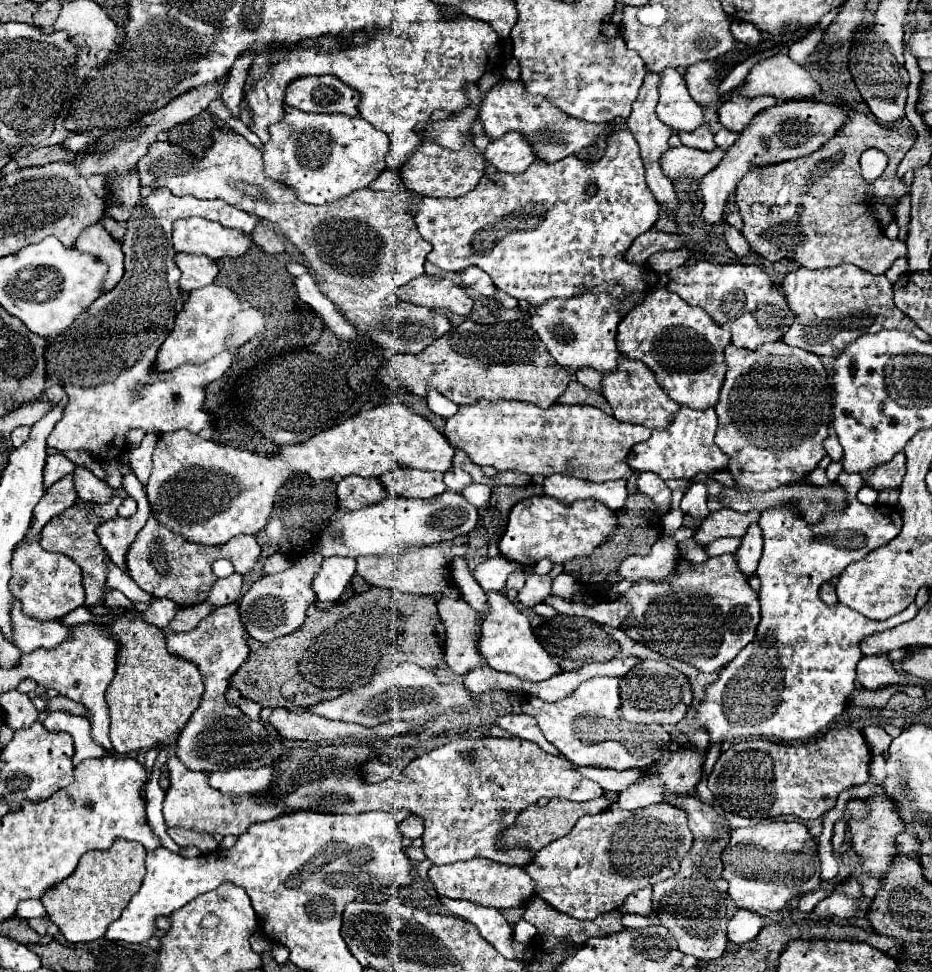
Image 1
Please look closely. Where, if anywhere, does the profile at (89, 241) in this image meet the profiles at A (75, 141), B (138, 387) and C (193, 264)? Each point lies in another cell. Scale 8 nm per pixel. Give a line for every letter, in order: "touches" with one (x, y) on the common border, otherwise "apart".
A: apart
B: touches (123, 268)
C: apart

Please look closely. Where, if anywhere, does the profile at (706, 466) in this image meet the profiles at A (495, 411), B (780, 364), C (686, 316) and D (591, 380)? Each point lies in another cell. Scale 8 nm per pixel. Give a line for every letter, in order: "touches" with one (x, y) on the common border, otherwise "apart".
A: touches (632, 448)
B: touches (714, 438)
C: touches (697, 409)
D: apart

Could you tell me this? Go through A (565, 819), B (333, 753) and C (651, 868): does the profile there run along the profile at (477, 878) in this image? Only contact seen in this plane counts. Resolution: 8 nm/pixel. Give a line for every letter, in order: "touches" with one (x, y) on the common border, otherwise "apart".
A: apart
B: touches (482, 857)
C: touches (531, 878)

